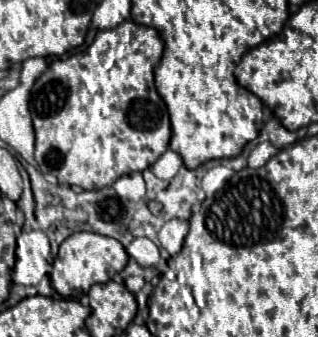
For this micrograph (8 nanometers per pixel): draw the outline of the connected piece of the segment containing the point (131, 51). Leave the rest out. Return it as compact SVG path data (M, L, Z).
M125 20L117 28L97 32L93 44L83 54L79 52L63 60L53 60L35 80L29 98L37 168L57 178L59 184L65 182L83 190L99 190L111 186L119 176L149 168L167 150L171 138L167 106L153 84L153 70L161 54L163 40L155 28Z

